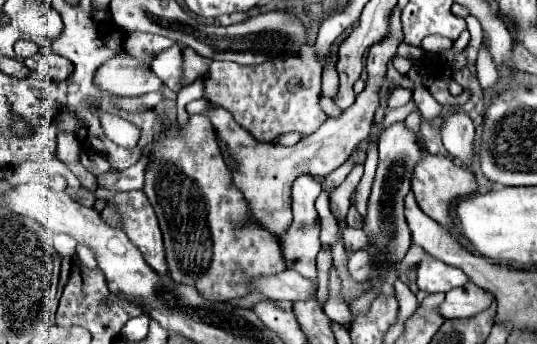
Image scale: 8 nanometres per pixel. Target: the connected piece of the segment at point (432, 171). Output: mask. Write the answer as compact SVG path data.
M426 154L420 160L420 164L414 168L412 192L414 192L416 202L418 202L418 206L420 206L420 210L424 214L428 214L432 220L436 220L442 226L450 226L452 224L452 220L448 216L450 204L456 198L462 198L466 194L476 192L476 180L474 180L474 176L466 168L456 166L450 158L440 156L440 154Z

